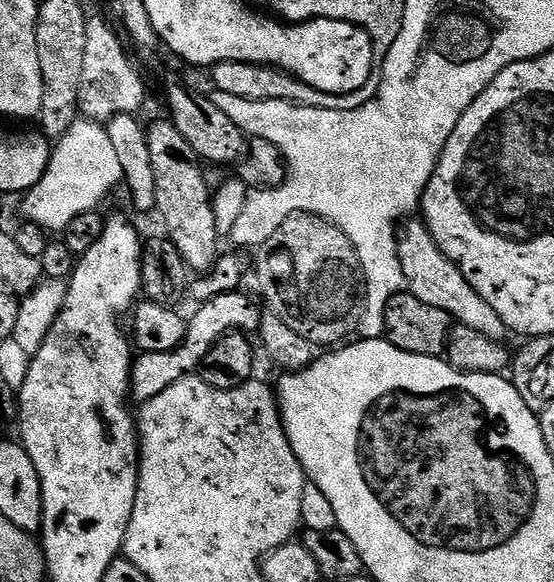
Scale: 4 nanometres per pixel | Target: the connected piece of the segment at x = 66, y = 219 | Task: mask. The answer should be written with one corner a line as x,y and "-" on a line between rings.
78,119
52,146
53,154
49,160
43,179
34,189
24,194
21,209
24,220
34,221
46,231
63,231
75,215
97,209
100,201
119,185
117,156
105,125
99,121

